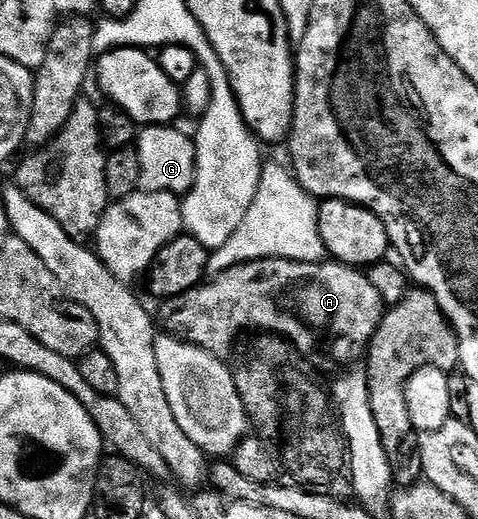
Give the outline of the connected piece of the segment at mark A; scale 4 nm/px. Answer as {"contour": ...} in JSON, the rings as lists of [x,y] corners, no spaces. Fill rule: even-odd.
{"contour":[[[289,258],[236,265],[162,306],[168,333],[220,358],[227,357],[237,332],[257,330],[253,332],[273,333],[297,344],[305,342],[311,351],[329,356],[337,364],[366,355],[385,311],[378,290],[356,267],[329,260],[301,262]]]}

